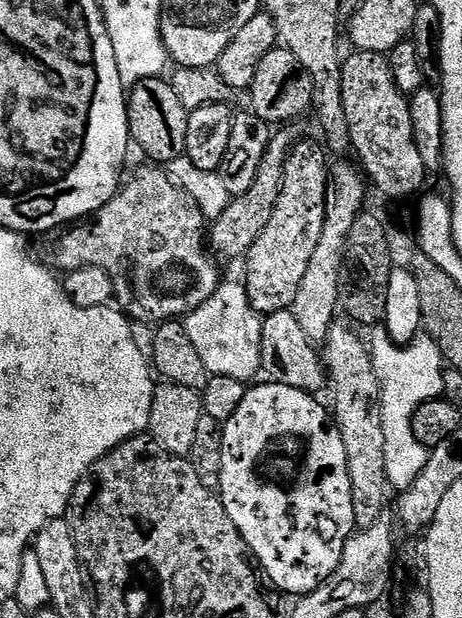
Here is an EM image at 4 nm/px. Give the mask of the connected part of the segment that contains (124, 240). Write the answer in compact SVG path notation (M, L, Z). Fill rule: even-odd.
M150 169L154 170L146 170L136 175L130 183L127 181L114 198L108 200L108 204L85 221L79 220L57 232L41 235L37 239L36 258L43 266L58 272L79 270L85 266L95 266L108 272L114 285L114 298L127 318L135 323L161 324L181 319L200 308L200 304L204 304L218 290L220 277L218 266L210 259L211 251L204 241L208 230L206 215L183 194L181 186L172 181L165 169Z

